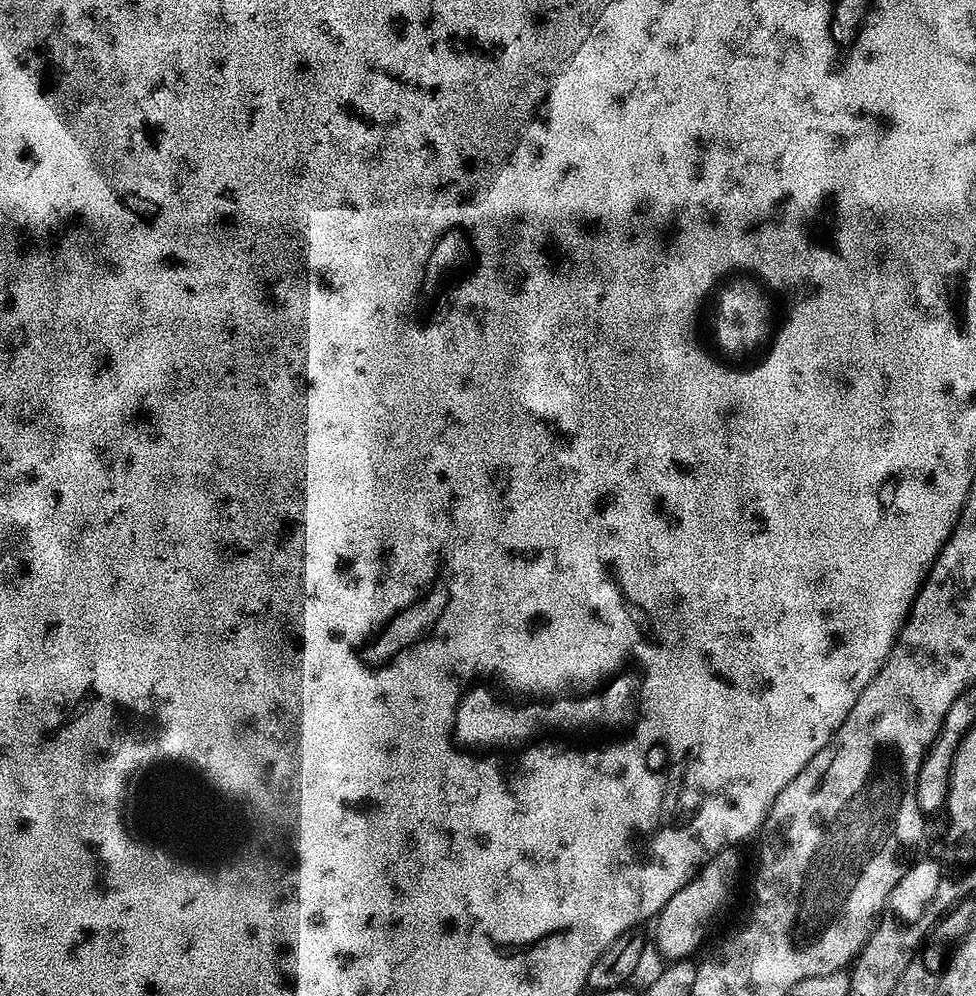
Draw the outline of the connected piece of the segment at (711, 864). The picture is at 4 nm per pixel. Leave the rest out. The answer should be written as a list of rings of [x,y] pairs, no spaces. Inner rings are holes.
[[[735,847],[724,848],[714,858],[704,863],[693,880],[688,880],[670,902],[655,917],[656,936],[654,943],[657,950],[665,958],[671,956],[688,956],[700,944],[704,936],[704,927],[712,920],[712,915],[724,904],[728,896],[728,883],[740,872],[740,856]]]

